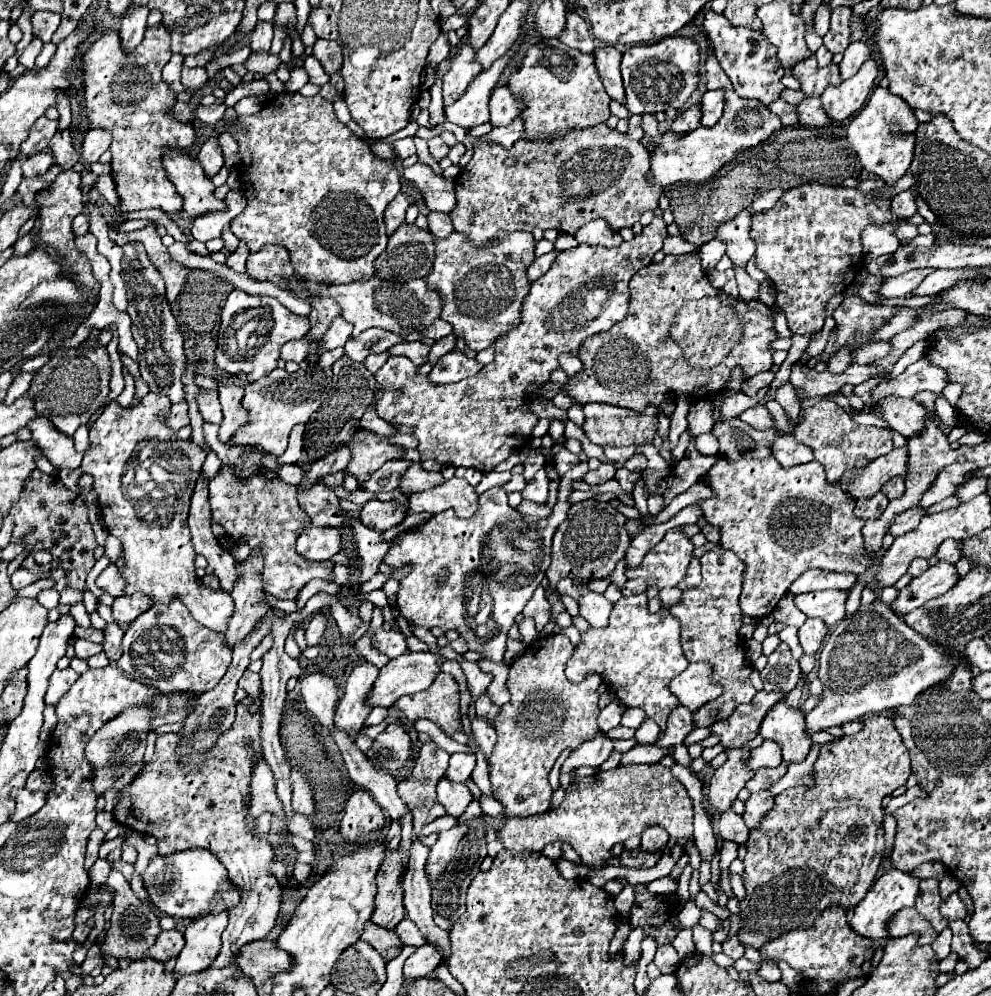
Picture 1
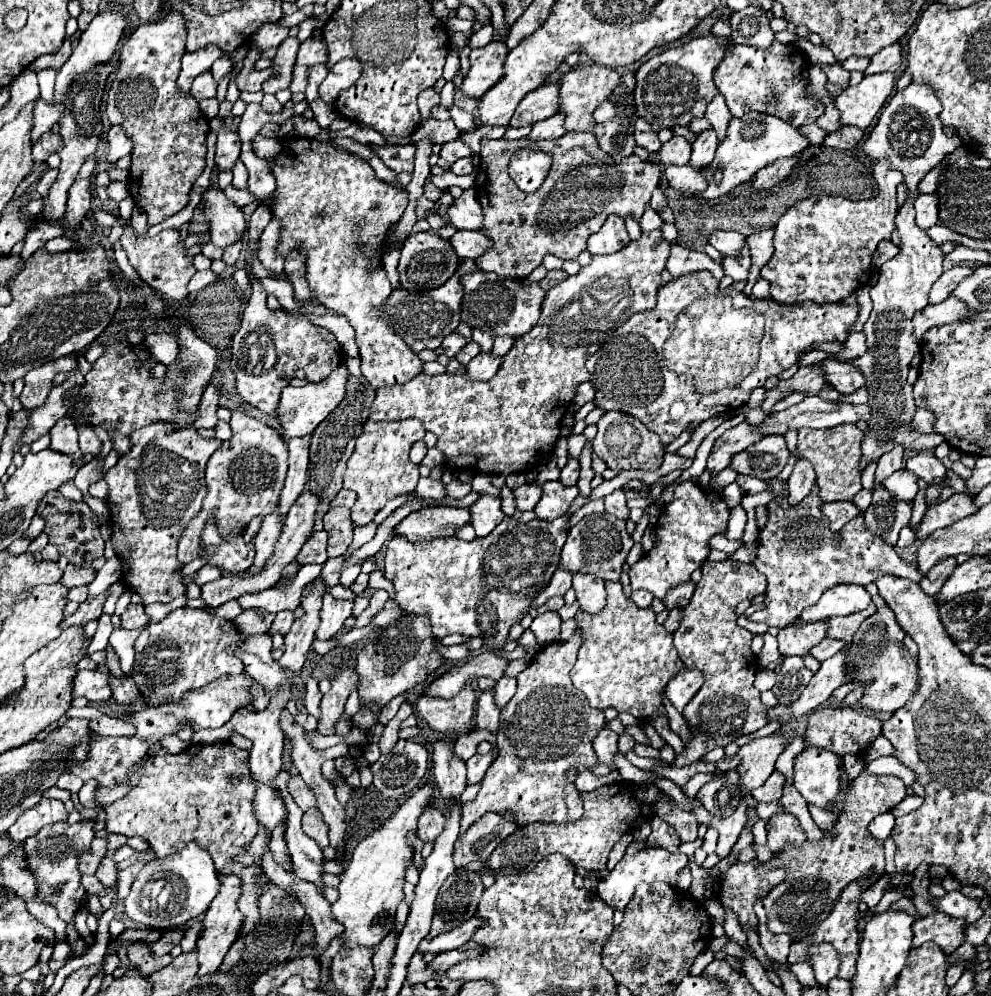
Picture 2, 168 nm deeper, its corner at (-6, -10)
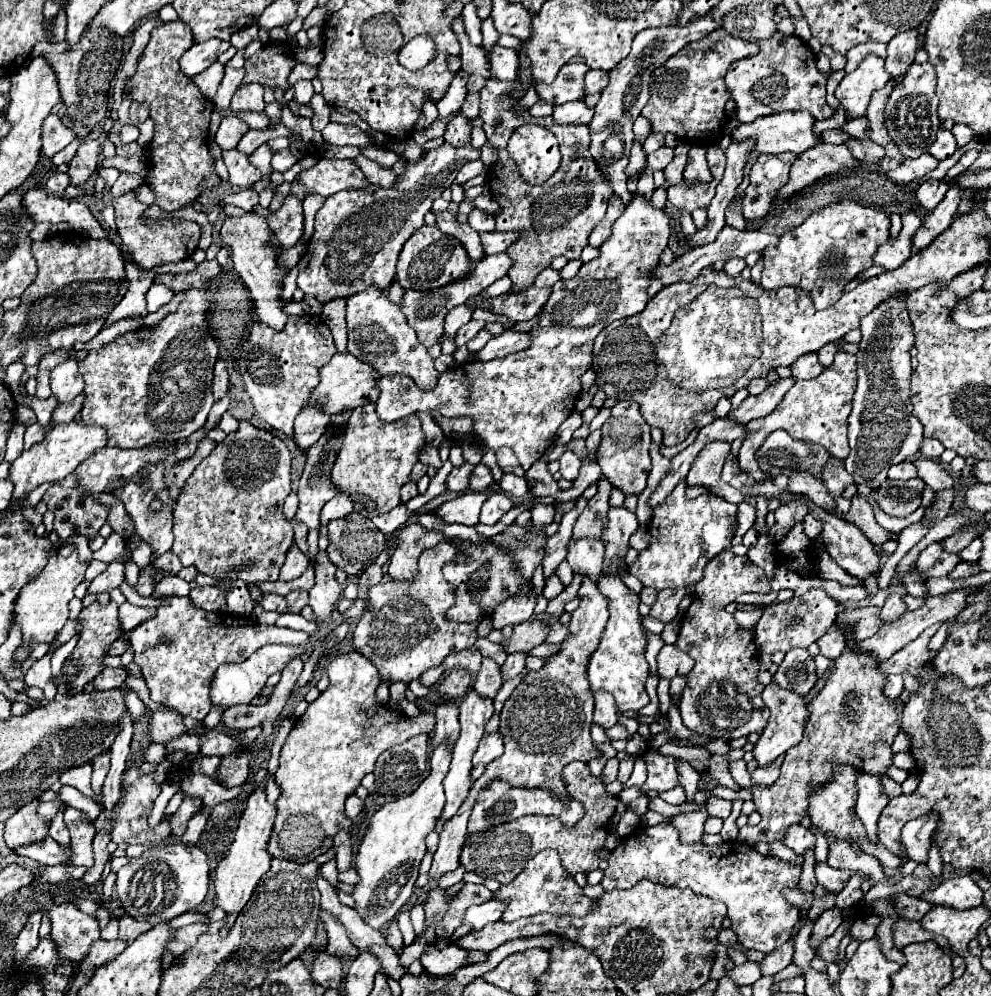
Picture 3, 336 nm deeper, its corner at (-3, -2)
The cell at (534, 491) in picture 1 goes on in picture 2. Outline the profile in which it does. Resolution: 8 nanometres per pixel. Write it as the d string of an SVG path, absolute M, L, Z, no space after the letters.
M521 484L521 486L515 486L511 490L515 496L517 510L533 510L535 504L539 502L539 496L541 496L541 488L535 484Z

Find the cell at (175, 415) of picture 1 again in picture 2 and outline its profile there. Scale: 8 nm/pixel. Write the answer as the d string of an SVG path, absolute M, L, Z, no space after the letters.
M209 384L199 404L199 418L193 426L195 428L213 428L217 424L217 408L219 408L219 388Z

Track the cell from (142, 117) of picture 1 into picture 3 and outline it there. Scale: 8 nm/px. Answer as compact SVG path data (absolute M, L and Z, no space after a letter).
M184 20L160 22L150 42L138 58L136 74L128 78L124 94L134 102L148 104L150 118L154 120L154 138L148 146L148 184L162 210L178 210L196 198L204 188L220 184L214 172L214 160L208 152L208 122L214 110L210 100L204 100L196 84L190 82L178 68L178 58L194 44L190 28Z

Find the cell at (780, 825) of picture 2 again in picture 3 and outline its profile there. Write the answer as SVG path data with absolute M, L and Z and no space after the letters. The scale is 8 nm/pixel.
M792 824L792 826L786 828L784 838L782 838L782 844L788 846L788 848L792 848L796 854L804 854L804 850L806 850L808 846L814 846L814 844L816 844L816 838L814 838L814 834L812 834L808 828L804 828L802 824Z

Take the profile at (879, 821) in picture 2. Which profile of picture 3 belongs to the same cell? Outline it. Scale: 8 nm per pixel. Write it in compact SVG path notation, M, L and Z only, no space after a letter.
M858 772L856 790L858 790L856 816L862 820L866 828L868 842L878 844L878 818L884 806L888 804L888 798L884 796L884 792L880 792L880 780L866 772Z

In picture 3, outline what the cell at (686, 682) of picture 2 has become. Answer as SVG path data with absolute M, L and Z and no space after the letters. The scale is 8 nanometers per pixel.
M674 644L664 646L658 654L658 674L660 674L660 678L672 680L676 676L688 676L692 668L694 668L694 660Z

